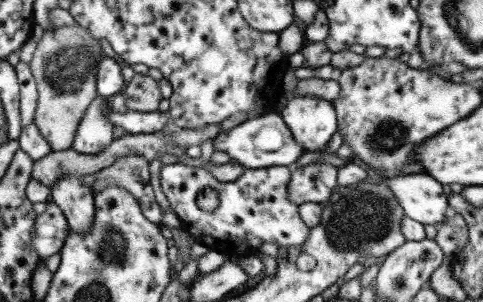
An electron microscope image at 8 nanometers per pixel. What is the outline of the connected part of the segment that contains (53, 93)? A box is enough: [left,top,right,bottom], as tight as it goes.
[28,25,103,151]

